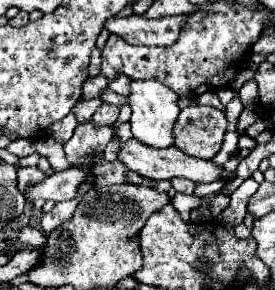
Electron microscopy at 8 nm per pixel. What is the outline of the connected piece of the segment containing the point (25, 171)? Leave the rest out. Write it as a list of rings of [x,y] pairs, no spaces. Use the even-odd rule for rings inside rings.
[[[18,167],[18,189],[24,193],[30,185],[42,181],[46,177],[44,171],[40,171],[38,167]]]

